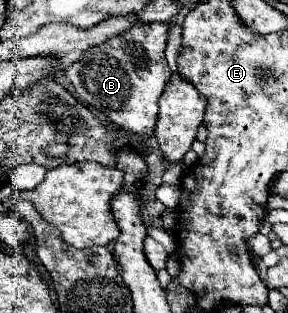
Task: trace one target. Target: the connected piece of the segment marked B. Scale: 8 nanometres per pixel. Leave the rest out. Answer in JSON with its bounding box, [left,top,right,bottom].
[64,22,170,140]

